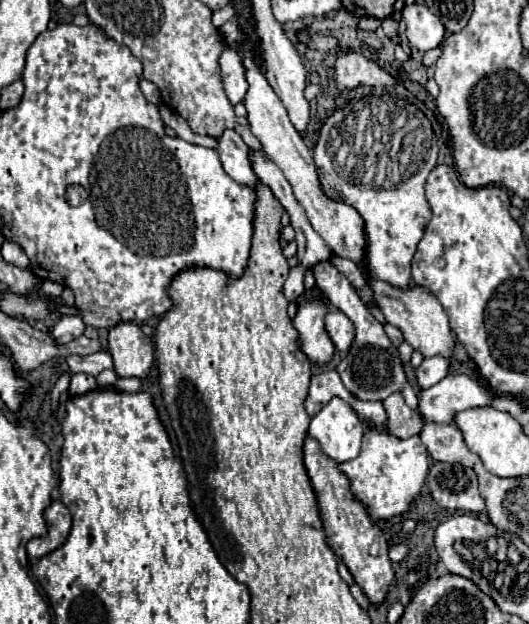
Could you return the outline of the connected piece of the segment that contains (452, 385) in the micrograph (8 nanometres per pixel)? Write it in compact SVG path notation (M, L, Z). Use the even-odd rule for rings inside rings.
M450 373L434 387L418 393L418 413L428 423L450 425L464 409L490 405L492 395L468 375Z

